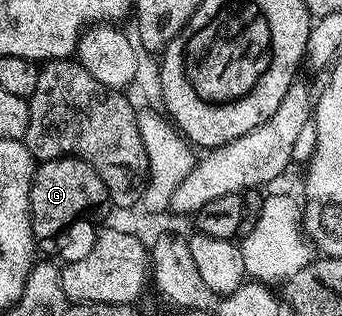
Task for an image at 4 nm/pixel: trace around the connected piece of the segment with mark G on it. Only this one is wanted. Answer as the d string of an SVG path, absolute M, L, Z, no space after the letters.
M75 157L45 159L33 170L30 185L32 238L37 241L52 239L91 207L100 207L108 202L106 185L102 185L102 177L94 173L89 163Z

